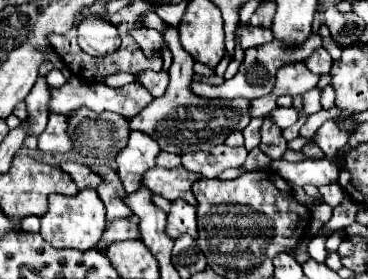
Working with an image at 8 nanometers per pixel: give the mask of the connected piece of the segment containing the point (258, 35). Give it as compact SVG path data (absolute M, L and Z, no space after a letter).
M248 25L246 29L238 29L238 35L240 35L242 49L260 47L260 45L266 45L266 43L274 41L272 29L262 29L262 27L252 27L252 25Z

